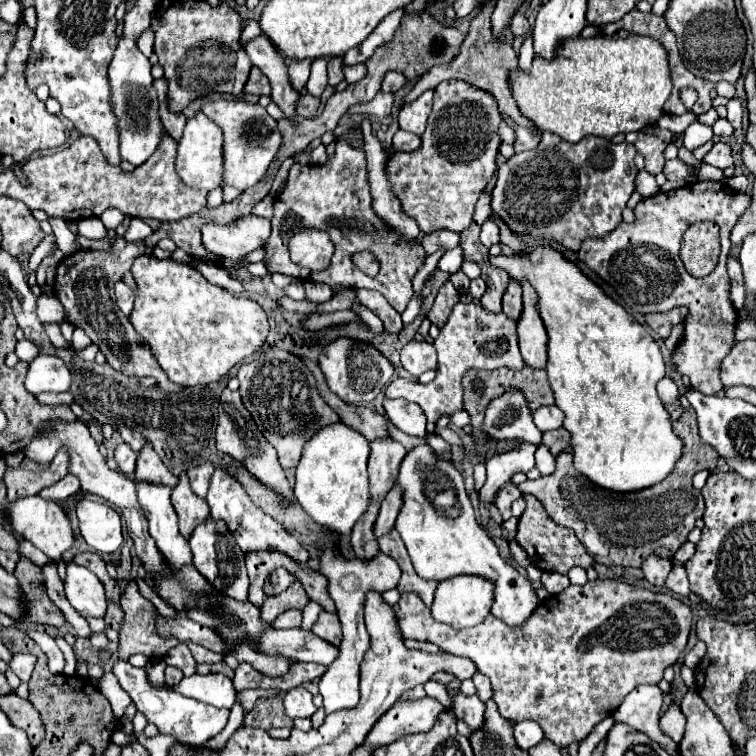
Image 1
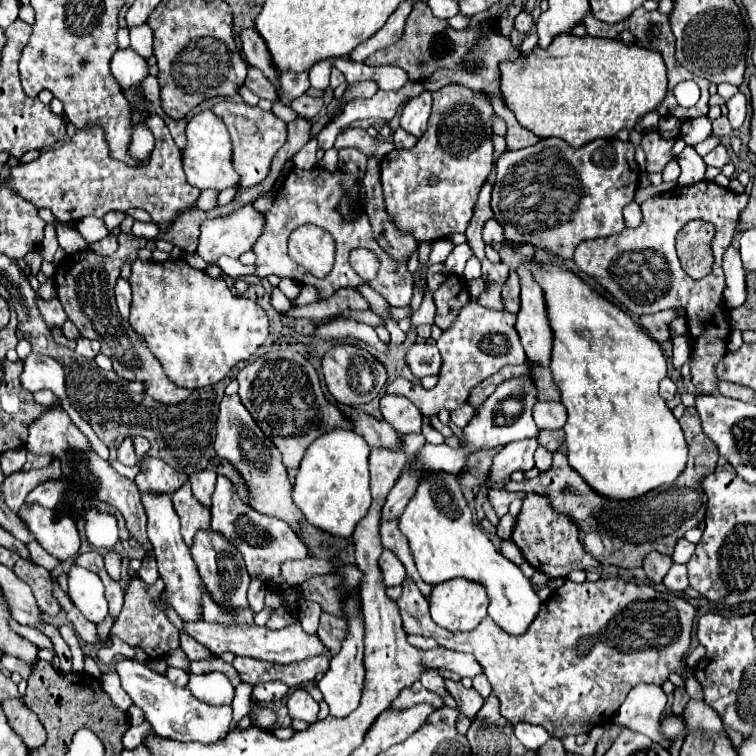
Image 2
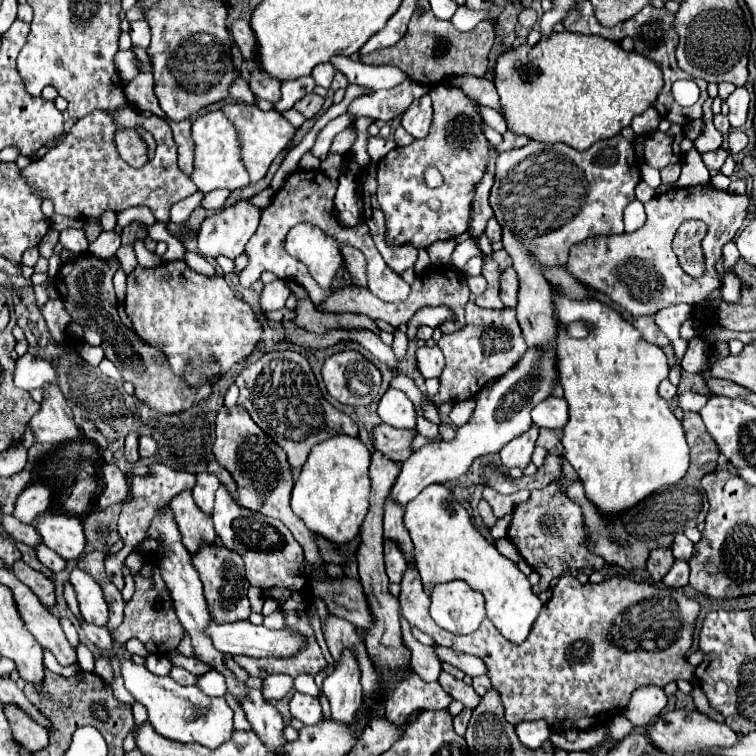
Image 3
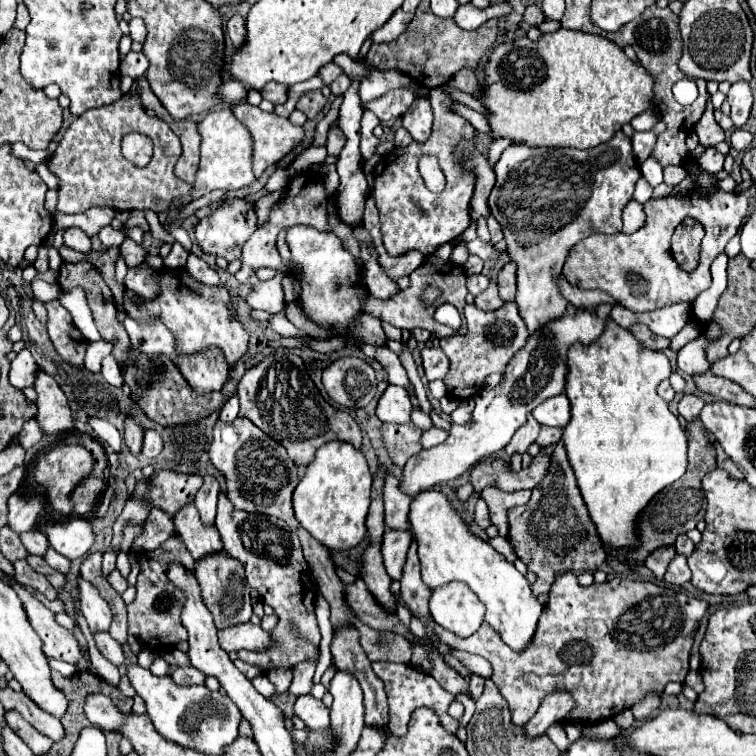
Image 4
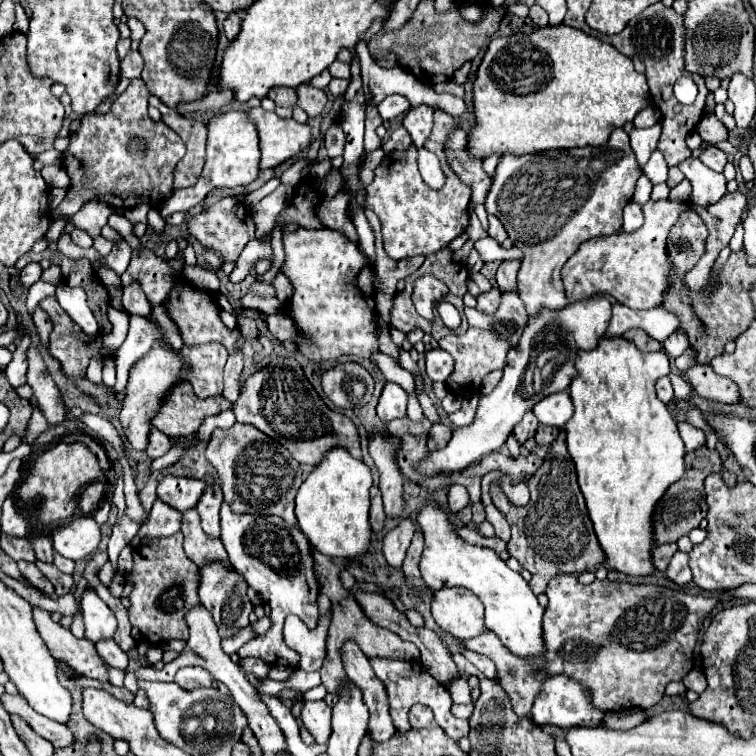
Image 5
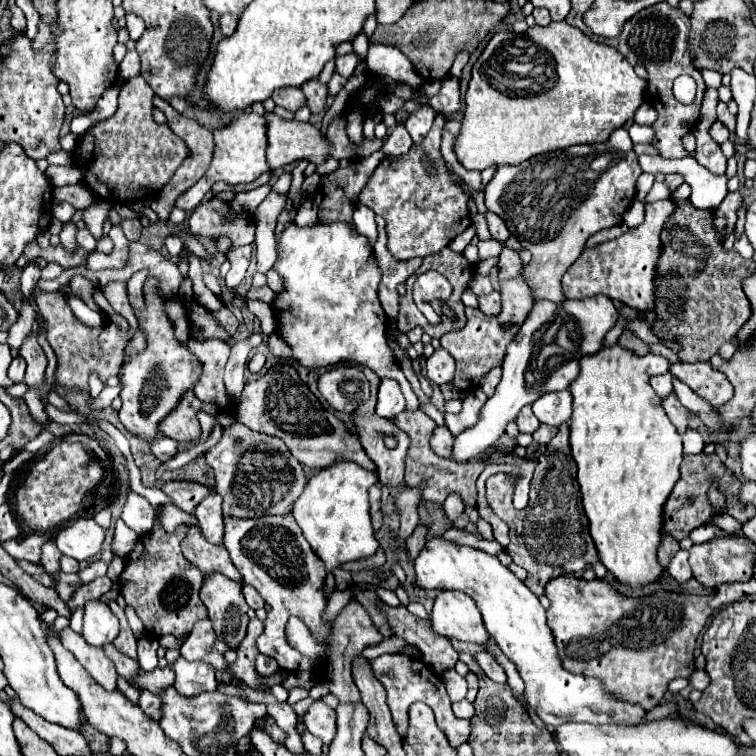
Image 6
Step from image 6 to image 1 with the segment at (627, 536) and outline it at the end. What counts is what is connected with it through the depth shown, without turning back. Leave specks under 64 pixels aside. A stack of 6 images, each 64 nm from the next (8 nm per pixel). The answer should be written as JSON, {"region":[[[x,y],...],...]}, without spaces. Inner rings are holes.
{"region":[[[536,248],[528,256],[489,258],[492,266],[504,268],[512,278],[524,278],[538,292],[538,312],[548,330],[548,378],[554,390],[556,406],[564,410],[564,428],[570,432],[574,466],[592,484],[610,492],[640,492],[662,482],[676,460],[682,456],[682,440],[672,428],[670,414],[656,394],[658,380],[666,374],[662,352],[654,338],[628,314],[620,304],[610,300],[590,278],[586,278],[576,264],[562,258],[552,248]]]}

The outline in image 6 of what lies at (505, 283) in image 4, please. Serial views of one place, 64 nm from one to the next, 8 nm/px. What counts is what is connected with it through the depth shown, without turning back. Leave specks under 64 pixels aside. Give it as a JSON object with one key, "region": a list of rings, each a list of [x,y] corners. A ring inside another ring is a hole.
{"region":[[[502,246],[500,252],[500,262],[498,262],[498,278],[500,280],[510,280],[518,276],[522,270],[522,260],[520,254],[508,246]]]}

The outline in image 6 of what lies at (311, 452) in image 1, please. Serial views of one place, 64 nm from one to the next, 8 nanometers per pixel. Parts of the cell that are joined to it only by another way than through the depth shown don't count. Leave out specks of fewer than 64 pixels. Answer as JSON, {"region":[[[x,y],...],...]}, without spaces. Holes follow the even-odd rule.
{"region":[[[336,462],[334,466],[312,476],[302,496],[296,500],[294,518],[314,554],[326,564],[328,570],[376,554],[378,542],[368,514],[368,488],[377,482],[375,472],[368,472],[354,462]]]}

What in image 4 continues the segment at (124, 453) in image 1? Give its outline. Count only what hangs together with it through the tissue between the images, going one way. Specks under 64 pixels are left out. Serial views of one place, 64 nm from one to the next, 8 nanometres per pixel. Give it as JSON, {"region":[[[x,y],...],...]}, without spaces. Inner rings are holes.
{"region":[[[128,412],[128,420],[124,424],[124,442],[130,448],[132,454],[140,454],[142,450],[142,440],[144,440],[144,426],[132,420],[132,412]]]}

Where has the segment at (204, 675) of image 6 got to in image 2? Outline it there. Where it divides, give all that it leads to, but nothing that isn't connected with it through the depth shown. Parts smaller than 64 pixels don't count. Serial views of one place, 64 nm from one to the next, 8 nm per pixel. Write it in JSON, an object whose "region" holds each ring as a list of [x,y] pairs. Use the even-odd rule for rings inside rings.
{"region":[[[168,668],[166,676],[168,676],[168,680],[174,682],[176,686],[186,686],[186,684],[188,684],[188,678],[190,678],[190,674],[184,672],[182,668]]]}

